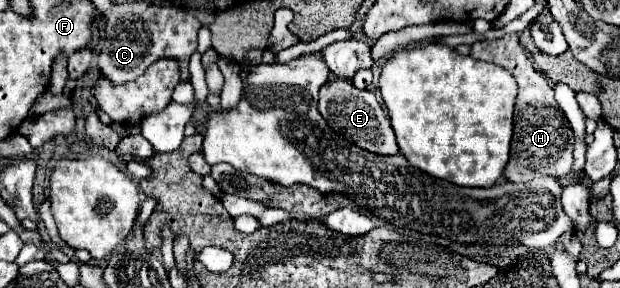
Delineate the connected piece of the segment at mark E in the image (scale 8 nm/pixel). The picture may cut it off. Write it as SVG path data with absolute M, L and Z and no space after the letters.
M330 80L320 88L320 100L318 100L318 110L324 116L324 120L328 122L328 126L342 134L344 138L348 138L352 144L374 152L374 154L382 154L382 156L394 156L398 154L398 142L390 124L390 118L384 110L384 106L378 102L376 94L370 90L360 90L356 88L350 80Z

